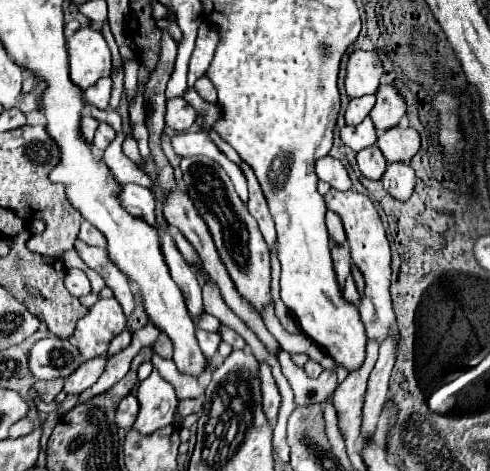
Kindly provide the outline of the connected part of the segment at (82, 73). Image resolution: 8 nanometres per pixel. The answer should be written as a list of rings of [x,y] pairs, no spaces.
[[[83,26],[67,38],[69,76],[75,86],[87,90],[99,78],[111,74],[111,52],[101,32]]]

